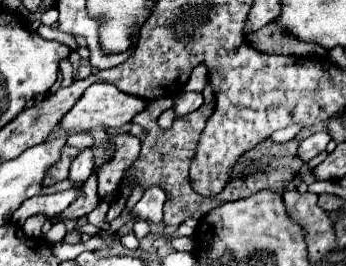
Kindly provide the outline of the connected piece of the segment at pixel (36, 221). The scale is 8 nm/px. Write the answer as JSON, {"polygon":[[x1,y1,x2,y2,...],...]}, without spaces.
{"polygon":[[37,213,33,217,29,217,23,225,23,233,27,233,27,237,39,237,41,235,41,225,45,223,45,215]]}

